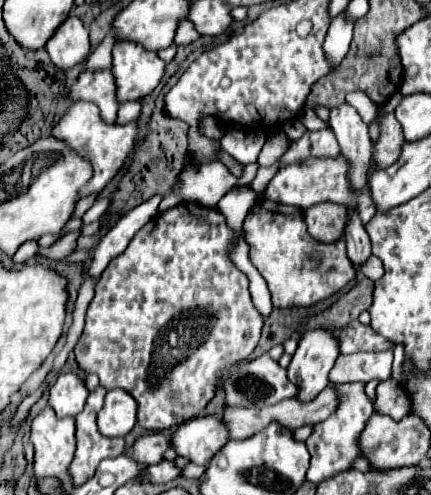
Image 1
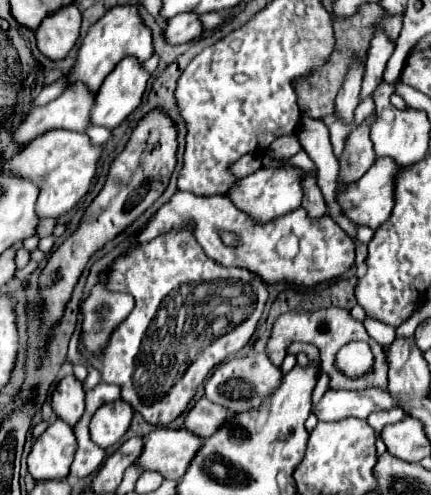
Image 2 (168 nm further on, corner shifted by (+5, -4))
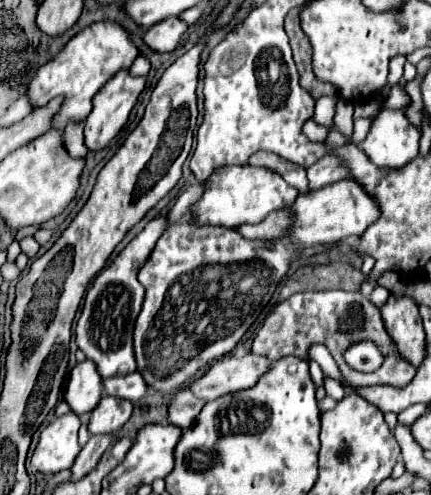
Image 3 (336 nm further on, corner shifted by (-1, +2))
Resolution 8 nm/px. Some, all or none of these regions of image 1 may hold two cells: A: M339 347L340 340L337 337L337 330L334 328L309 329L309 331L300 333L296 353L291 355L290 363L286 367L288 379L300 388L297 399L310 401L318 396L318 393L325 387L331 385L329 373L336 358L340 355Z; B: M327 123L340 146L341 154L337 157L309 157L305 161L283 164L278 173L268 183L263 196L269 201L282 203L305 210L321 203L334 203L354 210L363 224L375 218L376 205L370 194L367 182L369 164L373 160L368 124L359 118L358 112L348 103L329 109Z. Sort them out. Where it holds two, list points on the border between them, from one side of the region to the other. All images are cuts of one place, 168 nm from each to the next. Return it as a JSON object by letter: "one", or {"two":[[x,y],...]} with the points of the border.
{"A":"one","B":{"two":[[340,154],[349,161],[349,181],[355,187],[360,187],[367,182]]}}

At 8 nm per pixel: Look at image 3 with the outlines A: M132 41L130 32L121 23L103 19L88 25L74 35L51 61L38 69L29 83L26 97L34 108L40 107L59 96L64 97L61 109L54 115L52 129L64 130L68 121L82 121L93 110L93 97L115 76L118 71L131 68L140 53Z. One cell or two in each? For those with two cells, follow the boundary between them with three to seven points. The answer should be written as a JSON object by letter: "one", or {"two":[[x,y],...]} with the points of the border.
{"A":"one"}

